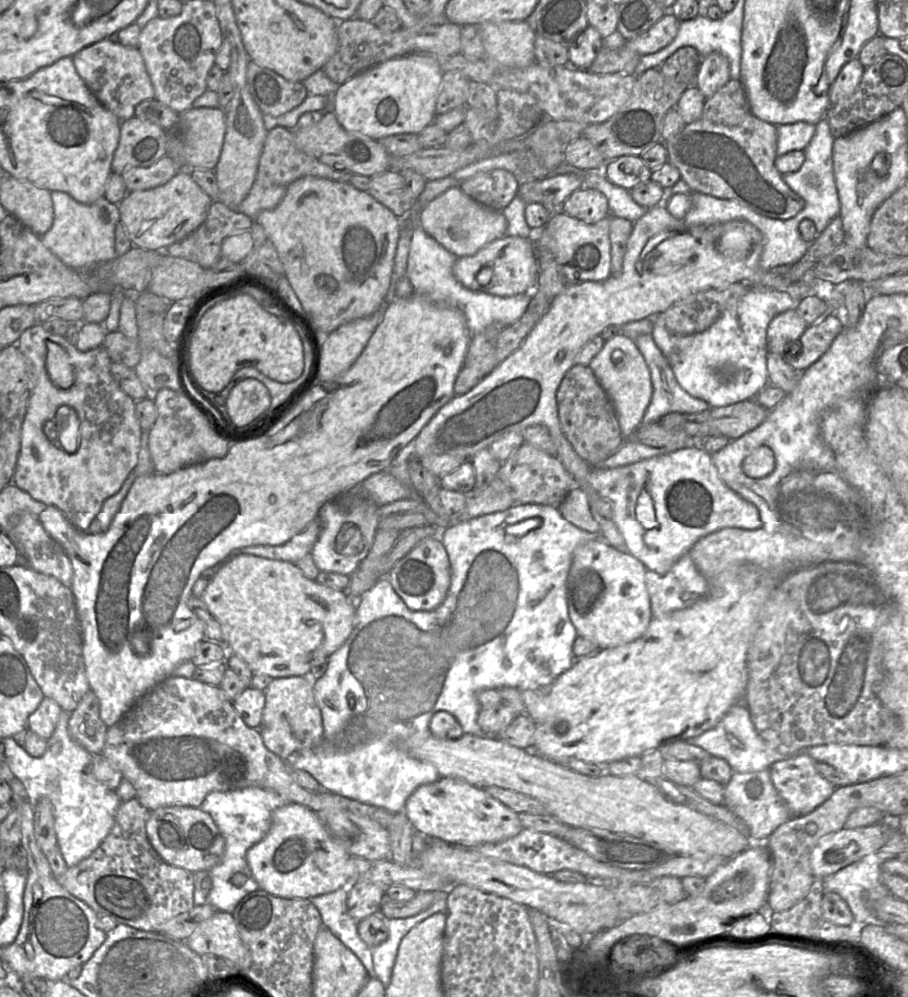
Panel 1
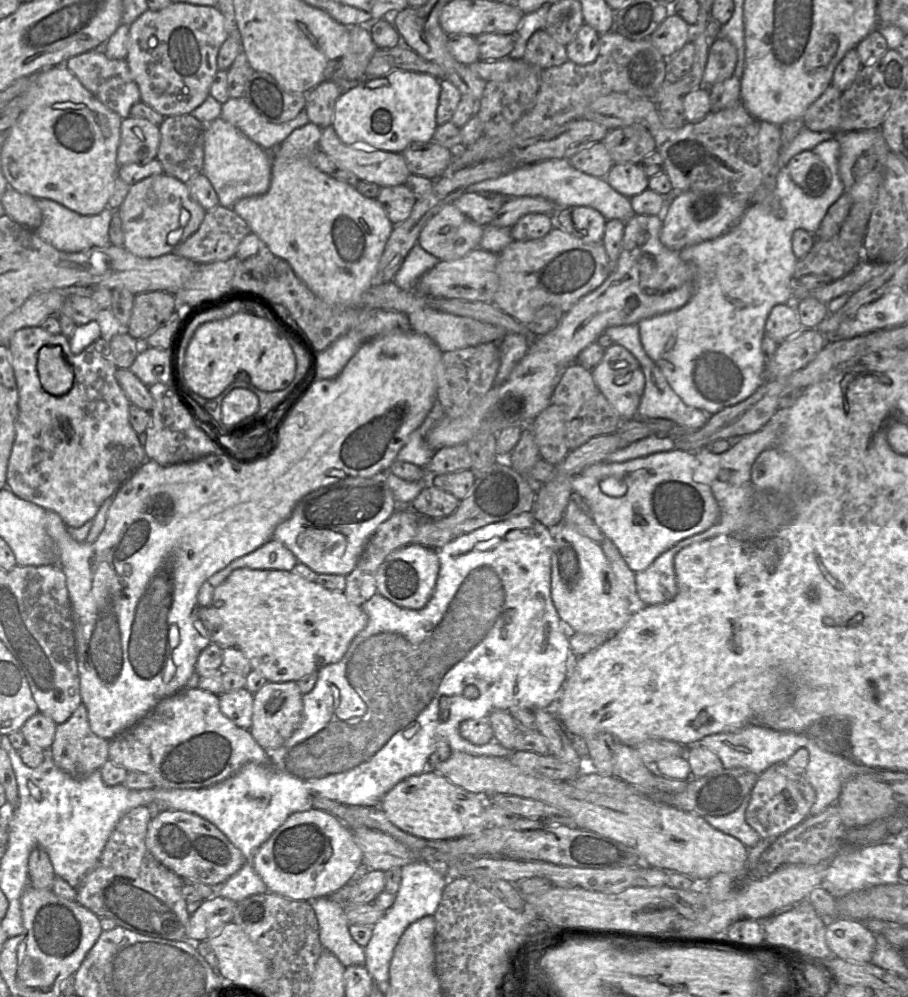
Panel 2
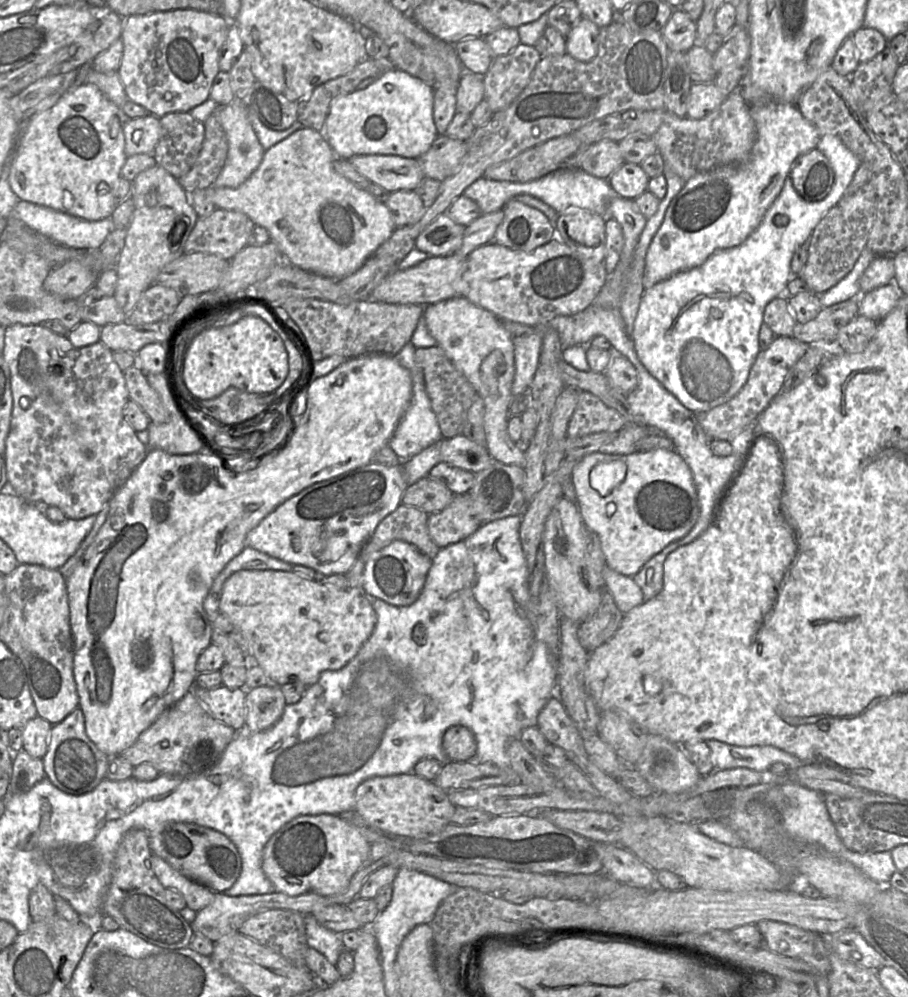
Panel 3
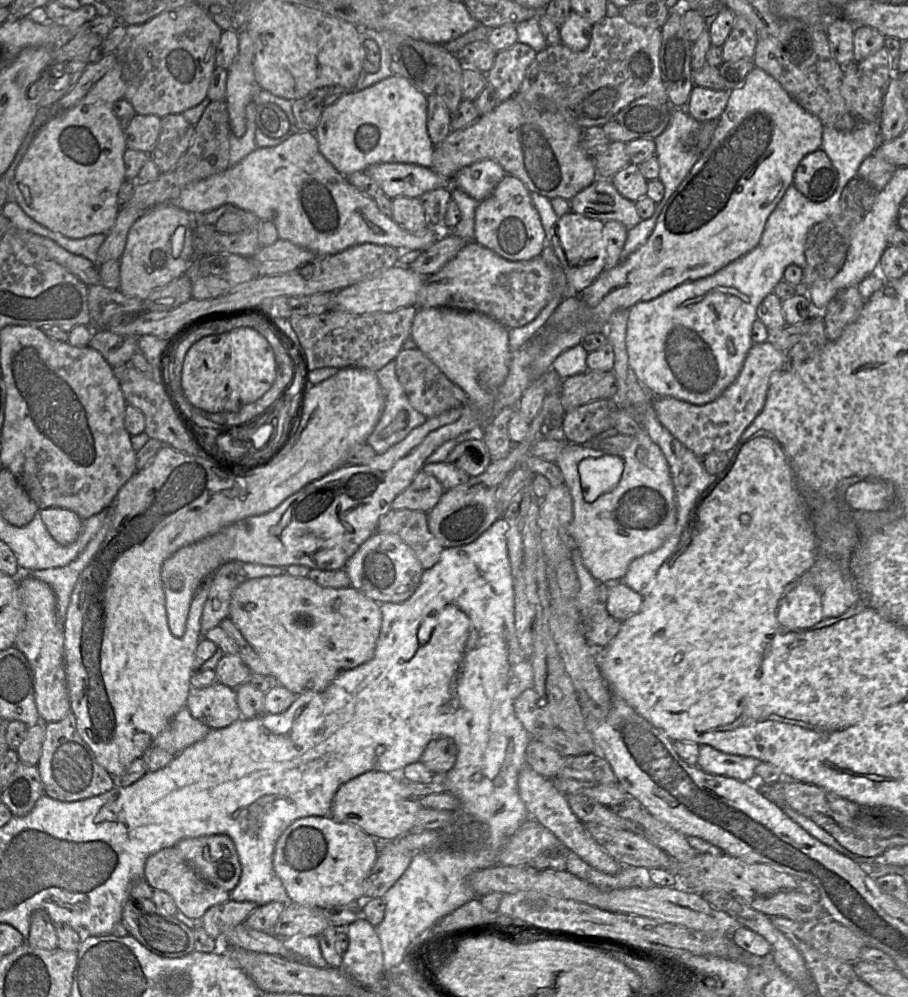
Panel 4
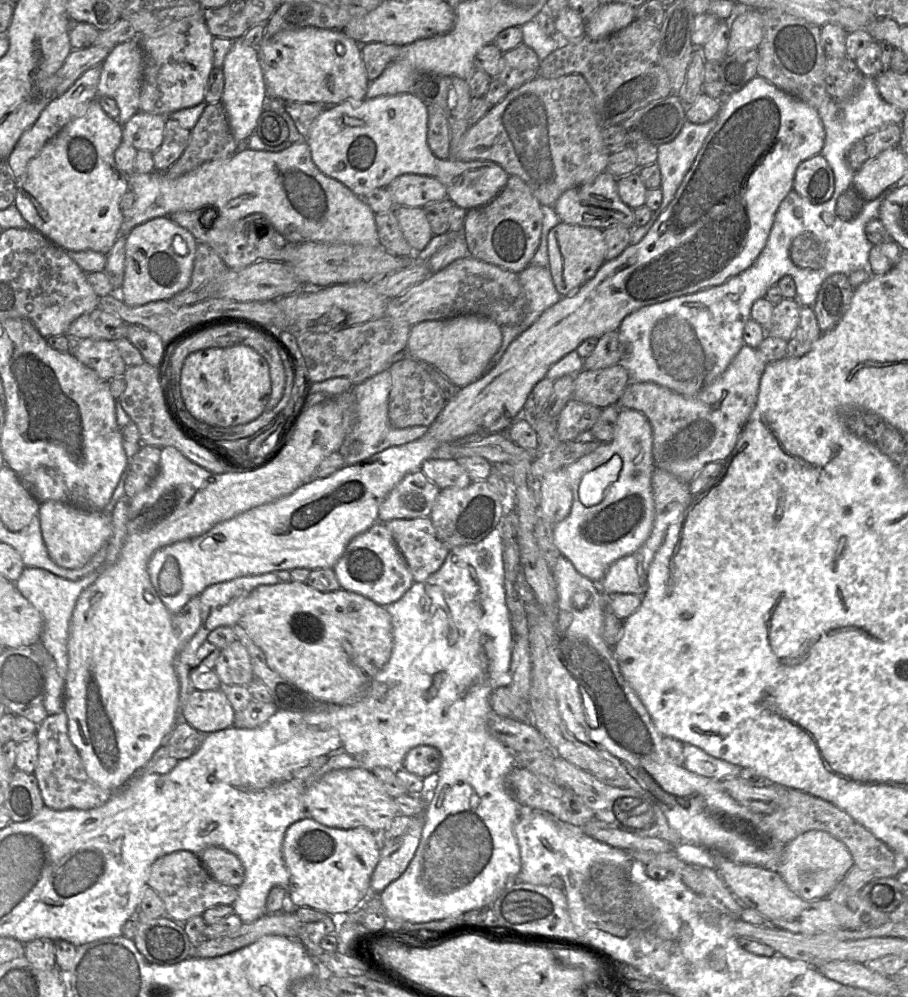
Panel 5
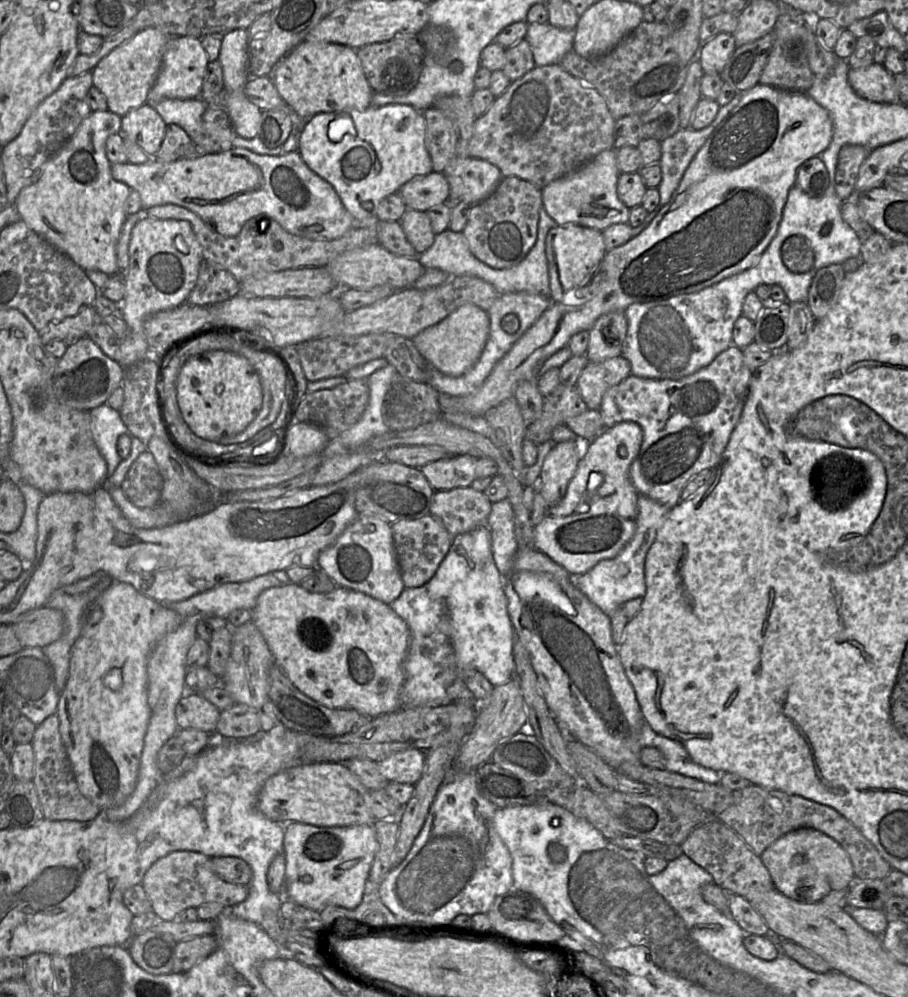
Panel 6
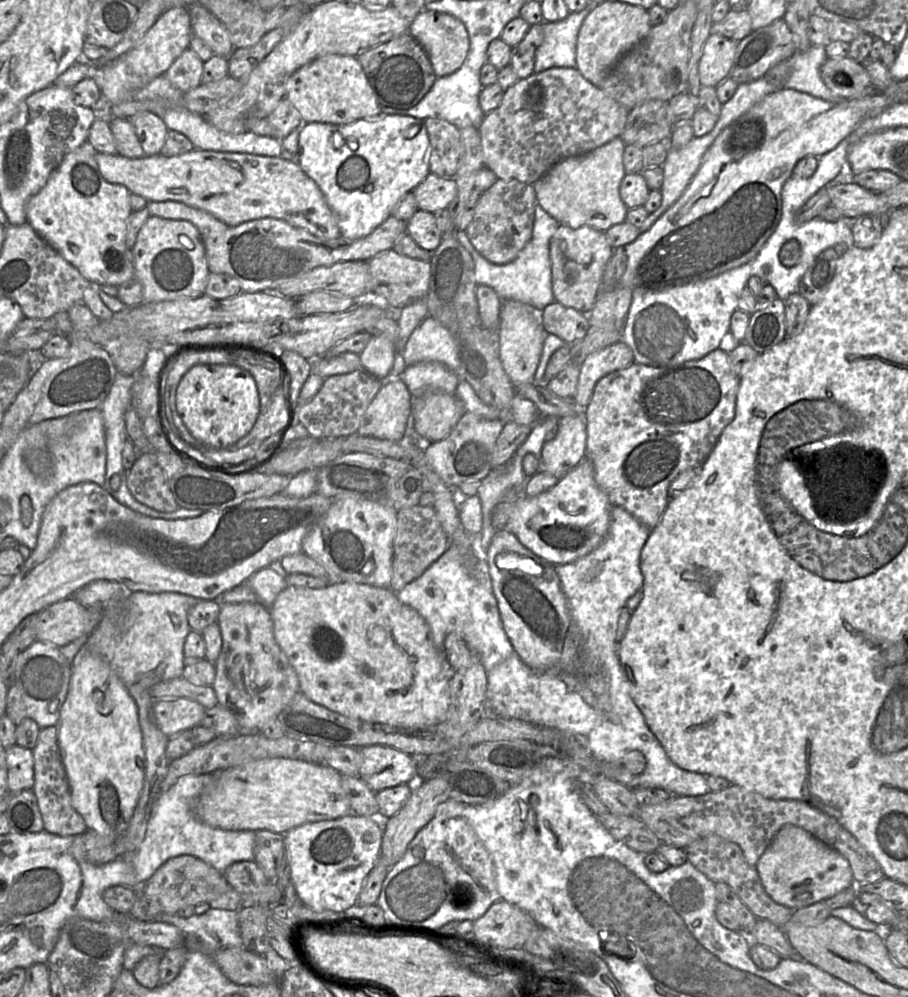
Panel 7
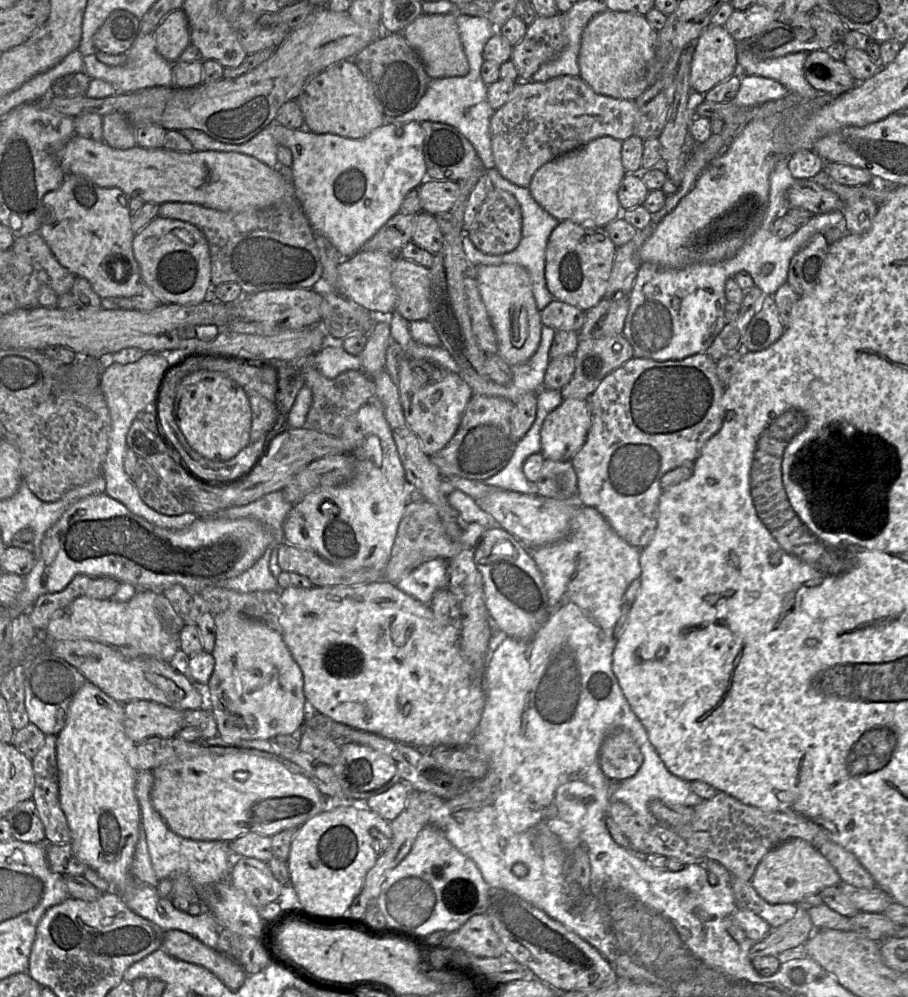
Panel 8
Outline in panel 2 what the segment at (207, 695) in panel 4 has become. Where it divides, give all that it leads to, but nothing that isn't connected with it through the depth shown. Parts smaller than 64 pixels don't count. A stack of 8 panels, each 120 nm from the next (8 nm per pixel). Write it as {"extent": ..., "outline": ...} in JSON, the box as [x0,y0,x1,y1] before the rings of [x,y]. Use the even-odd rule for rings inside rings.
{"extent":[219,688,254,729],"outline":[[[242,688],[219,694],[221,712],[235,725],[250,729],[252,725],[254,694]]]}

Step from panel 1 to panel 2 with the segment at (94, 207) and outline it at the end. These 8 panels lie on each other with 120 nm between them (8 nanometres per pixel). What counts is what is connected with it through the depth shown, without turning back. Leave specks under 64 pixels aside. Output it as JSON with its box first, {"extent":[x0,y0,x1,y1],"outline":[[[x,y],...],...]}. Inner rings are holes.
{"extent":[34,199,113,252],"outline":[[[37,199],[42,212],[42,223],[34,233],[44,242],[63,252],[82,252],[92,247],[106,247],[110,243],[109,226],[113,210],[105,208],[97,215],[80,215],[49,199]]]}

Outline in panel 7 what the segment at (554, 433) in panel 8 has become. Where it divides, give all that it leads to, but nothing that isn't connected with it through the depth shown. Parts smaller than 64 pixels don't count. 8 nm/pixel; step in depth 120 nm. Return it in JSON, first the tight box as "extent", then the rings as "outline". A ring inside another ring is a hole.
{"extent":[541,413,587,479],"outline":[[[583,413],[559,419],[553,439],[542,448],[541,469],[562,479],[586,458],[587,428]]]}

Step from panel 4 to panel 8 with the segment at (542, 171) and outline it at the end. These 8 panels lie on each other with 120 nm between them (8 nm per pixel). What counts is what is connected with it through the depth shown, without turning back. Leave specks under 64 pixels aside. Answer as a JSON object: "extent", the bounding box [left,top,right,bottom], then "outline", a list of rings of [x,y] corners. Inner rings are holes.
{"extent":[490,75,637,187],"outline":[[[564,75],[545,82],[517,81],[508,101],[490,119],[490,137],[495,168],[510,182],[529,187],[533,175],[547,162],[578,149],[590,141],[608,136],[624,141],[634,134],[637,108],[634,100],[596,93],[579,76]]]}

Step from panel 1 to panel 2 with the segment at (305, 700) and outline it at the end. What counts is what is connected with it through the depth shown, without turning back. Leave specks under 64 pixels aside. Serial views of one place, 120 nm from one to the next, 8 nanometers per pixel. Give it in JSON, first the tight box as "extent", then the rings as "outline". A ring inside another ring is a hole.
{"extent":[249,682,303,749],"outline":[[[267,682],[254,694],[252,725],[249,729],[256,742],[264,749],[283,746],[302,721],[303,695],[297,682]]]}

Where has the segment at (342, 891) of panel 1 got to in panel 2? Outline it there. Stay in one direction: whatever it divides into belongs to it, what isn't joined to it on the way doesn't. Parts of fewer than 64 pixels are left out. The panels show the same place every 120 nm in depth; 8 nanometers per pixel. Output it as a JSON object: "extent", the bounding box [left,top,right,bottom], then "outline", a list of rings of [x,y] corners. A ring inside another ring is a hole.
{"extent":[308,896,365,967],"outline":[[[327,896],[308,901],[315,910],[323,948],[334,954],[345,967],[365,965],[365,949],[354,941],[349,932],[346,906]]]}

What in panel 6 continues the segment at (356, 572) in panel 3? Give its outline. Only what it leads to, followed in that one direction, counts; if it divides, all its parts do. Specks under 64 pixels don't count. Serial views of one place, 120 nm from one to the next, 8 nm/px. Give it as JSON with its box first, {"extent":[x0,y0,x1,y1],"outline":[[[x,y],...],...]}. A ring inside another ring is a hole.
{"extent":[391,515,452,587],"outline":[[[425,515],[416,519],[402,519],[391,523],[394,547],[404,587],[418,587],[428,582],[439,564],[447,555],[452,544],[452,536],[442,522]]]}

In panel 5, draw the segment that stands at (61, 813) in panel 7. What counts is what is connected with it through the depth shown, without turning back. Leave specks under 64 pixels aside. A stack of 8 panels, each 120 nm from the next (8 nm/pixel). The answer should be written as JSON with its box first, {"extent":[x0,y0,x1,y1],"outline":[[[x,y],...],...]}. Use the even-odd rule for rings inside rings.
{"extent":[35,711,113,811],"outline":[[[64,711],[48,715],[38,725],[38,759],[35,775],[45,807],[62,811],[68,809],[89,810],[105,804],[113,791],[104,789],[92,781],[84,768],[81,757],[68,735],[68,718]]]}

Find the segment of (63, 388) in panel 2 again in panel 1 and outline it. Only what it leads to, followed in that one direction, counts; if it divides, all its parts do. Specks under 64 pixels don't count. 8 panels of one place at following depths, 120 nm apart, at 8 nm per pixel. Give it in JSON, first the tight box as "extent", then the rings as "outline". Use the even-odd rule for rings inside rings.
{"extent":[46,342,75,389],"outline":[[[48,342],[46,371],[54,386],[69,389],[75,381],[75,370],[68,353],[59,344]]]}

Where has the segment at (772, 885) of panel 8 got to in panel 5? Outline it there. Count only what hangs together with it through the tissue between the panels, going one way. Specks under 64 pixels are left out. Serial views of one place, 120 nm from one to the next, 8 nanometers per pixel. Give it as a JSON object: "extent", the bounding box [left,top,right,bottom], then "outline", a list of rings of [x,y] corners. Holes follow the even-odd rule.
{"extent":[776,830,853,900],"outline":[[[810,830],[786,843],[776,871],[801,898],[818,900],[829,896],[853,865],[851,853],[839,839],[826,831]]]}

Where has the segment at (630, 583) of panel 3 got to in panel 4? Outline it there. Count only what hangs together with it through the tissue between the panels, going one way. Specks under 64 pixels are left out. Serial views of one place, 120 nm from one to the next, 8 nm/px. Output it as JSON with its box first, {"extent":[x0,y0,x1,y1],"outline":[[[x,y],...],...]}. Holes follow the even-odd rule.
{"extent":[607,580,643,621],"outline":[[[622,580],[608,584],[607,610],[614,618],[625,621],[637,613],[643,603],[643,596],[627,586]]]}

